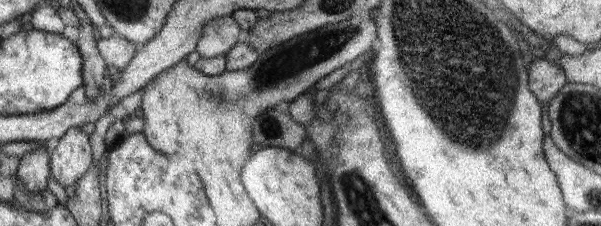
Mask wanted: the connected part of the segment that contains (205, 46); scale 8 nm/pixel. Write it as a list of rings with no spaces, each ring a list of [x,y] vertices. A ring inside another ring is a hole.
[[[219,16],[202,24],[202,36],[194,49],[201,58],[224,56],[239,39],[242,39],[242,29],[231,16]]]

